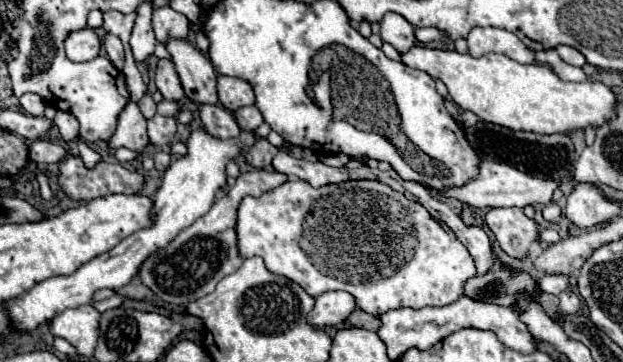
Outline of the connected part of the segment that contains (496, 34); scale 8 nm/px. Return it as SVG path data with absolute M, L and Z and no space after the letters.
M475 27L467 37L469 55L483 57L489 53L501 53L511 57L517 63L535 63L535 53L523 45L519 37L505 29L495 27Z

